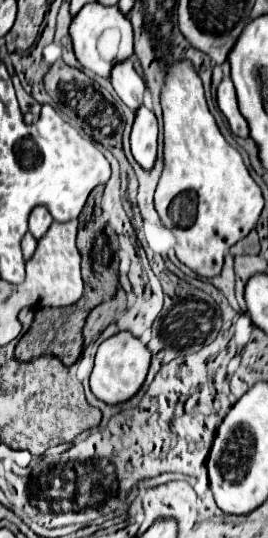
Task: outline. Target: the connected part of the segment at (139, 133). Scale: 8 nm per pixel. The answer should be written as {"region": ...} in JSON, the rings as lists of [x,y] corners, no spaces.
{"region":[[[140,107],[136,113],[130,143],[136,163],[146,171],[152,171],[156,161],[156,149],[158,149],[158,127],[156,127],[154,113],[148,111],[146,107]]]}

